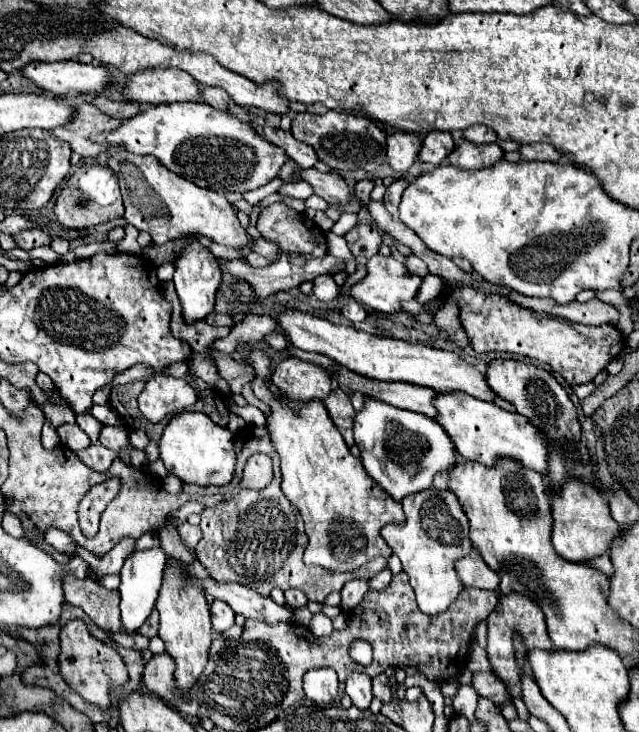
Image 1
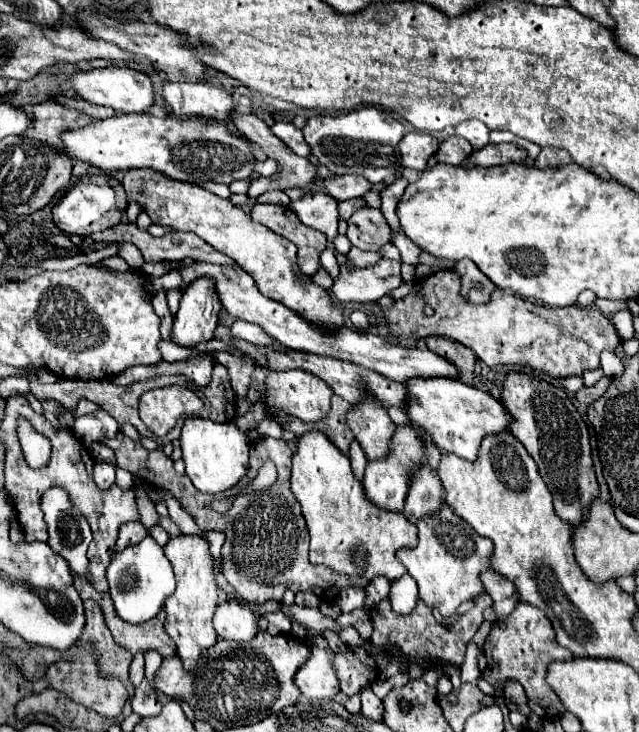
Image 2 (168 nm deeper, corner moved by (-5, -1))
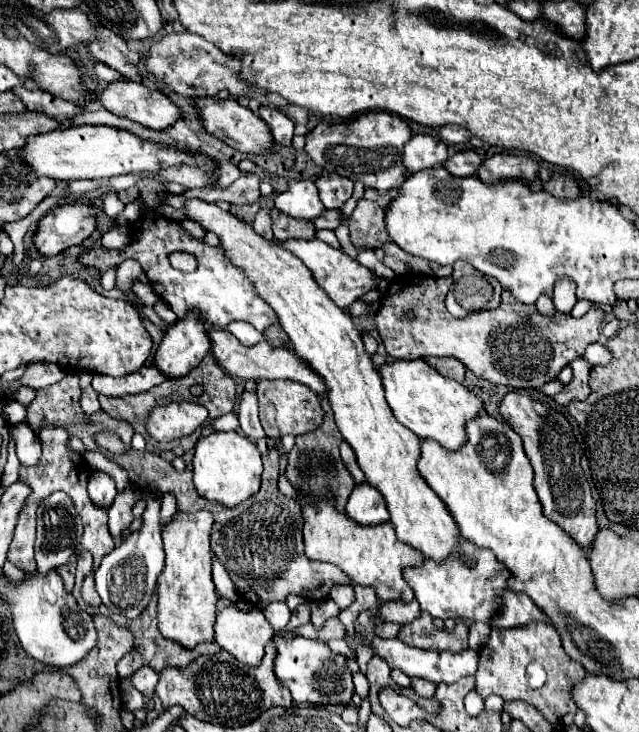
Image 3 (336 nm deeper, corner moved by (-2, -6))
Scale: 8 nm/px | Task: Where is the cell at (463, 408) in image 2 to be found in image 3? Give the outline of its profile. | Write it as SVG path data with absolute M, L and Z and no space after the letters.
M396 360L376 368L384 390L386 402L392 408L396 420L410 428L418 438L432 438L448 450L458 450L466 442L464 422L484 412L484 404L460 382L444 378L426 360Z

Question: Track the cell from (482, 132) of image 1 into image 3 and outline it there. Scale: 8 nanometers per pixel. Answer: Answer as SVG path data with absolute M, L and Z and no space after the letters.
M446 124L440 128L440 138L444 142L450 142L450 144L466 144L470 140L470 132L462 126L456 126L456 124Z

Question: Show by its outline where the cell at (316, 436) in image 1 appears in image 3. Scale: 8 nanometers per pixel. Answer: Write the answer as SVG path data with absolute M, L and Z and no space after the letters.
M302 494L304 498L312 498L316 502L314 506L306 504L302 506L302 518L304 518L304 546L306 556L310 560L330 562L340 566L356 584L370 586L376 590L376 596L382 602L412 602L414 592L402 578L404 568L414 568L424 564L424 556L410 548L408 544L400 542L396 538L392 522L376 524L376 526L356 526L346 514L336 514L336 508L328 498L316 498L310 494Z

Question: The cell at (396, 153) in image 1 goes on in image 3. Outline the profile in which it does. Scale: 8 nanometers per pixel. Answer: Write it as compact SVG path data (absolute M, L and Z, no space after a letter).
M412 136L404 146L404 166L410 172L442 166L448 160L448 146L434 136Z

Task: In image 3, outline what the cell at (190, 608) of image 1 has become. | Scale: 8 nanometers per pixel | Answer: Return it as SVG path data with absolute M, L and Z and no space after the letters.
M200 510L194 514L176 512L170 522L162 528L164 540L164 570L158 576L158 628L160 634L178 640L184 648L192 650L200 642L214 640L214 620L216 620L216 602L218 596L214 592L212 582L212 560L214 554L210 550L210 528L212 514L208 510Z

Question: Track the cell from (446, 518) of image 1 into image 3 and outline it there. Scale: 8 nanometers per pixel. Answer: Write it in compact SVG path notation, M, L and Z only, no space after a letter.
M464 538L460 540L460 548L452 554L450 562L438 564L426 558L424 566L404 570L404 580L414 590L422 610L428 612L432 618L470 620L484 622L488 626L500 610L502 594L508 590L510 576L512 574L508 572L508 568L492 558L490 550L480 550L476 544L466 542Z

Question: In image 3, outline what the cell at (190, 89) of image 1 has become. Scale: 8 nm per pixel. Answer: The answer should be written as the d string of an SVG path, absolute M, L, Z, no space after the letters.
M196 98L198 106L198 114L204 122L204 130L218 136L222 142L226 142L228 146L244 152L244 154L266 154L270 152L276 142L272 138L270 128L264 124L264 120L260 116L256 116L250 108L242 106L236 100L216 100L216 98Z

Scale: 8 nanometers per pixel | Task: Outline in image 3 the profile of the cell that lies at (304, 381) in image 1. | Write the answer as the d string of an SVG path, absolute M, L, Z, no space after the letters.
M258 380L260 422L268 438L282 438L286 434L298 436L316 430L322 424L322 408L318 396L308 386L294 380Z

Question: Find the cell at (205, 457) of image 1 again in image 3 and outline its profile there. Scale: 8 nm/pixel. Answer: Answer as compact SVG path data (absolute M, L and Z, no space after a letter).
M214 432L196 444L194 454L194 486L198 494L210 502L220 502L228 508L248 500L260 490L262 458L252 440L238 432Z

